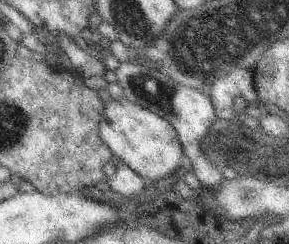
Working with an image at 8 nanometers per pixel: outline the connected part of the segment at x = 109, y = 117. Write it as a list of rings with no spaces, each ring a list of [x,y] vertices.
[[[126,98],[111,101],[105,105],[98,127],[103,142],[112,153],[144,179],[161,180],[173,170],[181,168],[184,154],[177,131],[167,119],[148,108],[129,102]]]

